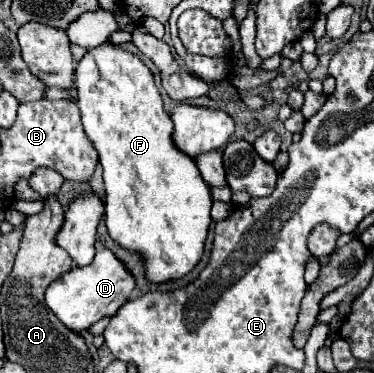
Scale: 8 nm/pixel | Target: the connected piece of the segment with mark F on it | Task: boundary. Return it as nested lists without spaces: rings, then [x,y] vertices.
[[[104,42],[98,48],[90,48],[88,54],[78,62],[76,86],[84,130],[94,142],[100,164],[104,168],[106,228],[110,238],[122,248],[142,256],[144,274],[150,282],[162,284],[168,280],[184,278],[202,258],[204,242],[212,222],[212,194],[194,160],[180,152],[172,140],[174,124],[162,108],[162,98],[154,84],[152,72],[138,56],[110,42]]]

